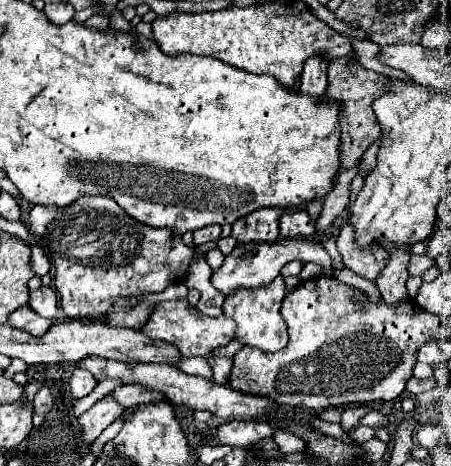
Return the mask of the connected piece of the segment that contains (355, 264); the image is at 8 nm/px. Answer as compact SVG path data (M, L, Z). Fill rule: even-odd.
M345 224L341 228L341 234L337 238L337 250L347 268L351 268L355 274L369 278L371 282L377 278L387 262L387 252L377 242L371 242L371 246L361 246L355 240L353 224Z

